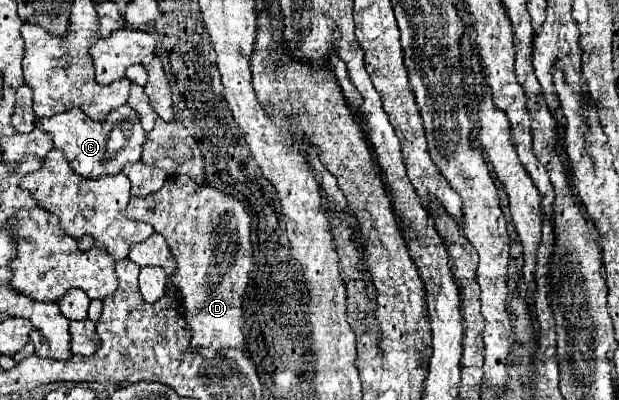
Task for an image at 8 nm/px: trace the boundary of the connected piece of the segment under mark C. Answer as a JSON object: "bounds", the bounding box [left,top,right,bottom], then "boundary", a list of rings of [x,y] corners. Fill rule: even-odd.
{"bounds":[35,105,145,179],"boundary":[[[127,105],[111,111],[103,121],[91,121],[81,109],[75,107],[47,119],[37,119],[35,127],[45,129],[45,133],[51,135],[55,149],[65,153],[65,159],[69,161],[73,173],[85,179],[119,173],[125,163],[135,163],[141,159],[145,143],[145,131],[141,129],[139,117]]]}

